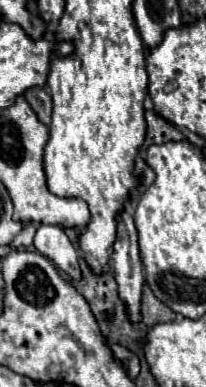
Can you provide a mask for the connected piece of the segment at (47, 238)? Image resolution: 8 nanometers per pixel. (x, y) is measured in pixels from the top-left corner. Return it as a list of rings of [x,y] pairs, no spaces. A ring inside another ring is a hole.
[[[55,225],[39,227],[33,243],[41,255],[45,255],[49,261],[53,261],[73,281],[81,281],[83,275],[79,269],[79,255],[61,227],[55,227]]]

